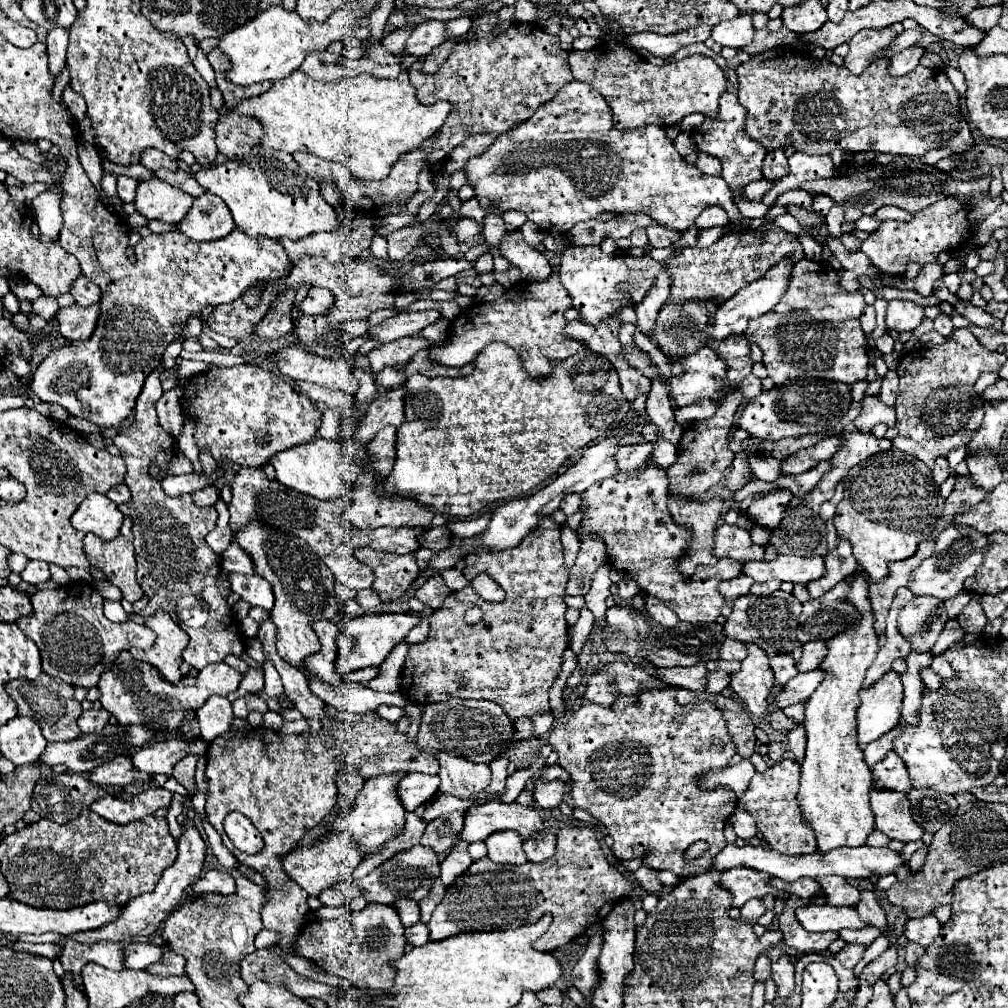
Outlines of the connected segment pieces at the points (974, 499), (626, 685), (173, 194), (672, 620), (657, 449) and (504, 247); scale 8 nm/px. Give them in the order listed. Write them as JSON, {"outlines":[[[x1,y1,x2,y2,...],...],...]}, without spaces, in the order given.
{"outlines":[[[957,477,955,489,953,493,945,499,945,509,943,509,943,521,945,525,951,523,951,519,955,517,955,511,959,511,959,507,963,503,979,503,981,499,985,499,987,491,979,489,971,477]],[[613,663,605,665,601,673,591,677,591,683,583,695,583,699,595,699,603,705,613,705,617,697,637,695,643,683,661,683,651,677,645,669,635,663]],[[147,179,137,187,135,205,147,219,179,223,191,209,193,197,171,187,169,183,163,183,161,179]],[[641,593,641,597,643,597,643,601,645,601,645,609,653,615,653,619,655,619,657,623,661,623,661,625,665,625,665,627,671,627,671,625,679,623,677,615,673,615,673,611,671,611,665,603,661,603,657,597,645,595,645,593]],[[667,441,657,442,653,444,651,461,655,466,667,469,676,462,677,455,677,445,674,445]],[[521,229,507,231,507,239,503,239,503,243,501,243,501,255,509,263,513,263,521,269,523,281,539,283,539,281,545,281,553,271,547,257,525,243]]]}

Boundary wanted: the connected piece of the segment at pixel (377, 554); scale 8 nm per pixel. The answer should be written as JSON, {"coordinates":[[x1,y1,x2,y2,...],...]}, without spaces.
{"coordinates":[[357,547,349,555,357,557,361,563,367,563,373,569,373,589,383,601,395,601,403,597,419,577,419,567,413,555,395,555,387,551,375,551,371,547]]}

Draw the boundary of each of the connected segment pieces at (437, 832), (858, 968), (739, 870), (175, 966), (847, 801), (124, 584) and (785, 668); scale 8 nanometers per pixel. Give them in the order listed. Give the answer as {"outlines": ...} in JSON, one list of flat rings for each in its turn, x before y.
{"outlines":[[[451,813,447,819,435,819,435,823,429,823,419,845,433,849,435,853,447,853,457,841,459,831,463,829,463,813]],[[883,933,883,935,873,943,873,945,869,945,869,947,867,947,867,951,865,951,863,959,855,965,855,977,857,977,857,981,859,981,861,973,863,973,863,969,865,969,871,961,875,961,875,959,877,959,877,957,879,957,887,947,889,947,889,943,887,943,887,941,889,941,889,937]],[[735,867,735,871,727,871,721,875,719,885,727,891,731,891,731,907,741,907,745,901,753,897,763,897,767,893,779,895,781,891,773,889,769,883,769,875,763,875,759,871,751,871,749,867]],[[165,947,167,955,163,955,163,959,159,963,153,963,147,971,151,971,153,975,187,975,185,973,185,959,177,953,173,953,169,947]],[[855,571,847,603,859,613,861,621,847,627,827,641,827,655,819,669,825,671,825,679,819,689,805,703,805,729,807,751,801,763,801,787,797,799,803,807,807,823,817,835,819,853,827,853,835,847,859,847,875,829,875,819,869,807,871,769,863,761,863,753,857,743,857,709,859,689,863,687,865,671,873,663,879,647,877,633,873,629,873,611,869,603,869,583,863,571]],[[125,519,121,525,121,533,111,543,103,543,93,535,85,535,85,551,87,559,93,567,97,567,107,581,121,589,123,599,135,603,143,597,143,589,135,581,135,553,133,553,133,533,131,521]],[[777,653,775,657,771,657,771,667,775,673,775,683,779,687,785,687,785,683,797,675,795,659,789,653]]]}

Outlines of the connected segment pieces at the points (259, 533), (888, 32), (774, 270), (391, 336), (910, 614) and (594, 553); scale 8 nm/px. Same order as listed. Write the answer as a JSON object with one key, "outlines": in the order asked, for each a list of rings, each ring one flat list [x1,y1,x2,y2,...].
{"outlines":[[[253,519,235,533,235,543,251,557,255,573,267,579,275,593,275,607,271,609,271,621,277,629,277,653,283,661,295,665,303,663,307,655,319,651,319,639,311,629,313,621,331,621,339,613,335,595,335,577,327,571,323,559,311,551,311,547,299,537,277,537,279,533]],[[885,27,885,29,867,29,867,31,859,31,859,35,855,35,855,39,849,41,849,55,845,57,843,65,855,73,861,75,877,57,881,51,885,51,893,39,897,37,897,33,893,31,893,27]],[[787,257,787,259,781,259,775,267,771,267,761,279,749,283,747,287,743,287,743,291,739,291,737,295,733,295,731,299,727,299,721,307,719,307,719,313,715,315,713,319,713,325,707,325,707,333,715,339,723,339,731,333,743,333,747,329,747,323,749,319,755,319,767,311,771,311,779,299,785,295,787,287,789,287,789,281,791,281,791,269,793,269,793,259]],[[411,311,411,313,399,313,395,317,385,319,377,327,373,327,367,337,375,339,379,343,389,343,401,337,411,337,423,331,427,325,433,325,441,319,439,311]],[[931,597,911,599,899,611,897,629,905,639,911,639,913,653,931,653,947,619,943,601]],[[587,535,581,539,581,549,575,559,575,565,569,571,567,595,587,595,591,589,591,581,599,567,607,565,609,557,605,551,605,543,595,535]]]}

